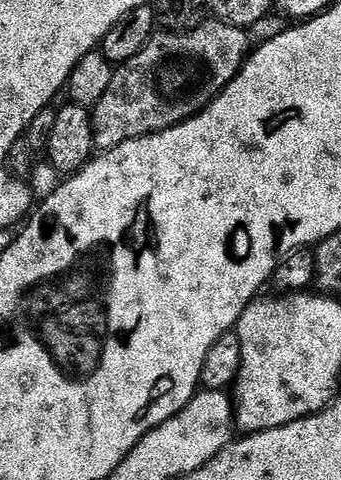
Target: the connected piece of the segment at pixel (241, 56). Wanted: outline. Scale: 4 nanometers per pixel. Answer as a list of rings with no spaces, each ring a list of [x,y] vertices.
[[[206,20],[198,27],[181,32],[158,32],[150,42],[132,56],[132,60],[121,63],[108,84],[108,92],[92,107],[94,120],[94,144],[105,152],[124,144],[128,140],[143,138],[161,130],[172,128],[201,112],[220,91],[235,78],[251,53],[250,38],[241,26],[229,26],[227,22]]]

